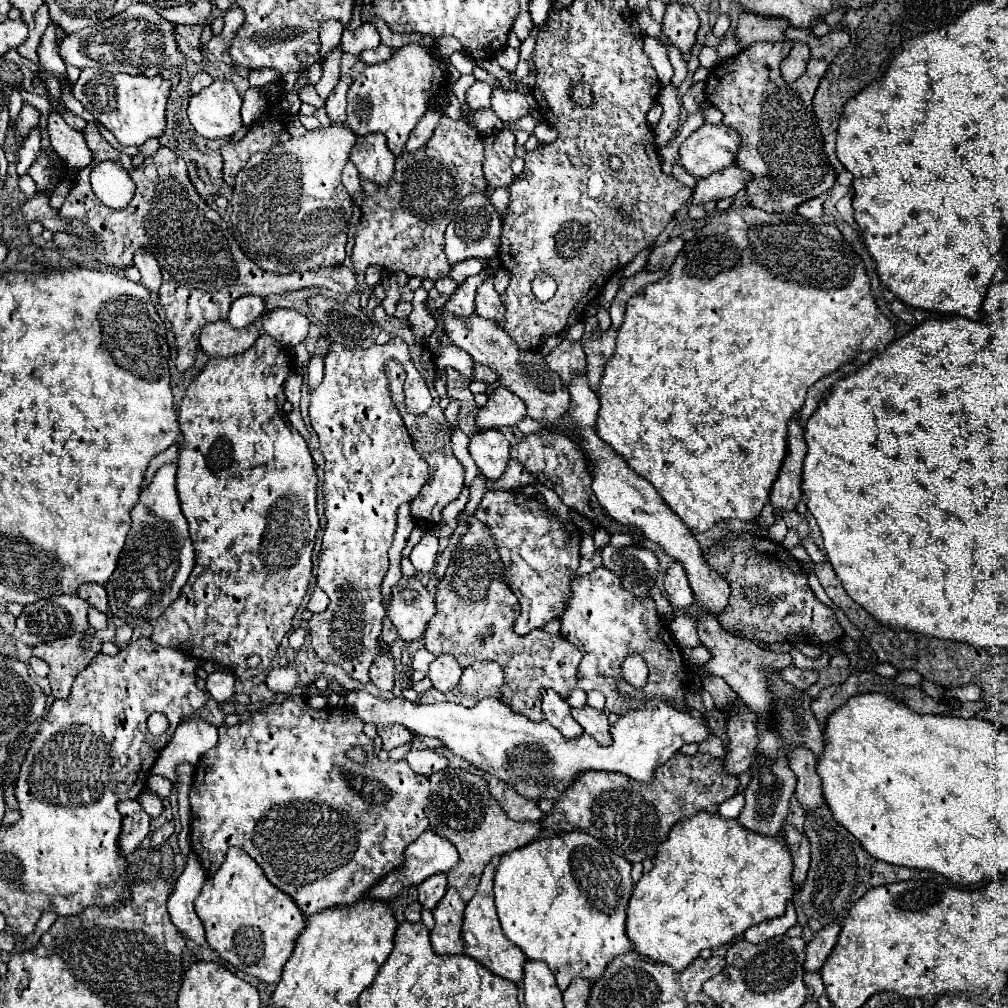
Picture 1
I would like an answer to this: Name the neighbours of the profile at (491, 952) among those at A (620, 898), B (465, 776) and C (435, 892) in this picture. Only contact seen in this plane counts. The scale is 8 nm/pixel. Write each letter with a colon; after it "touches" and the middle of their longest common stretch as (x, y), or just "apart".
A: touches (498, 918)
B: touches (479, 881)
C: apart

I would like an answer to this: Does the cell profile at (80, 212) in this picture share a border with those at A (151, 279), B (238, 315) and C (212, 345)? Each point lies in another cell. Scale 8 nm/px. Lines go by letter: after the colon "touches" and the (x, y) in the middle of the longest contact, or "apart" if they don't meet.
A: touches (155, 258)
B: touches (241, 297)
C: touches (205, 325)

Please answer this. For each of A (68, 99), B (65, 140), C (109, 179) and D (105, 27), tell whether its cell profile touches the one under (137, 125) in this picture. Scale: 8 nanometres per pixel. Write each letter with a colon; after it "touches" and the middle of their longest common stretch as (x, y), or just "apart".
A: touches (82, 104)
B: apart
C: apart
D: touches (99, 69)

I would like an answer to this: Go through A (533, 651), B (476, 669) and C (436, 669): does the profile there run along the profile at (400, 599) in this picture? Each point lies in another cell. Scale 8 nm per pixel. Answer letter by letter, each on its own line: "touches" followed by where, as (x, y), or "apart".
A: touches (432, 616)
B: apart
C: apart

